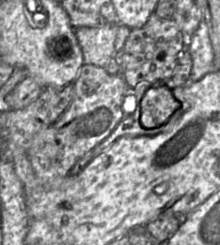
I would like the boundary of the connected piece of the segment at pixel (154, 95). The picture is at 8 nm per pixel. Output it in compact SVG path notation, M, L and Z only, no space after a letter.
M164 86L149 88L140 105L140 123L147 129L163 125L180 108L171 90Z

